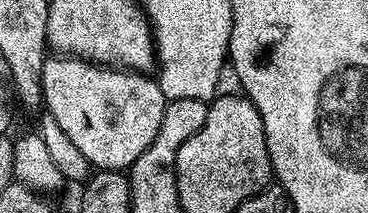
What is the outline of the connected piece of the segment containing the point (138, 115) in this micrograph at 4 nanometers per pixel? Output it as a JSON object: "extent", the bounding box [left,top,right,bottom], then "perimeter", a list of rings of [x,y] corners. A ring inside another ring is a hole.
{"extent":[43,57,169,172],"perimeter":[[[48,57],[43,66],[43,107],[65,129],[73,145],[85,153],[92,168],[105,171],[126,172],[153,145],[157,129],[161,129],[161,117],[169,100],[161,93],[158,78],[147,73],[125,71],[89,63],[86,59],[74,57]]]}

